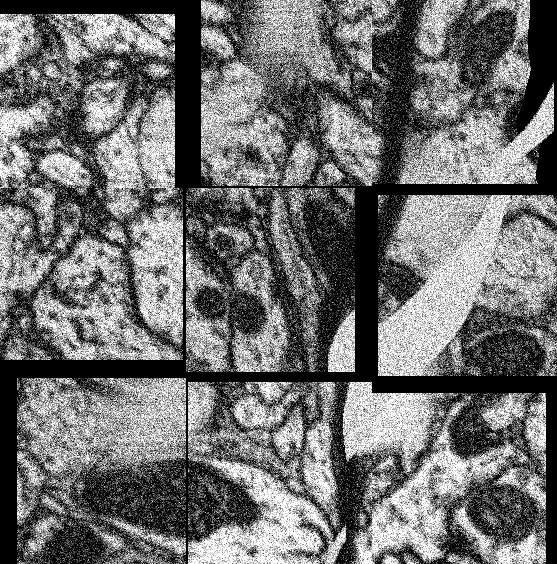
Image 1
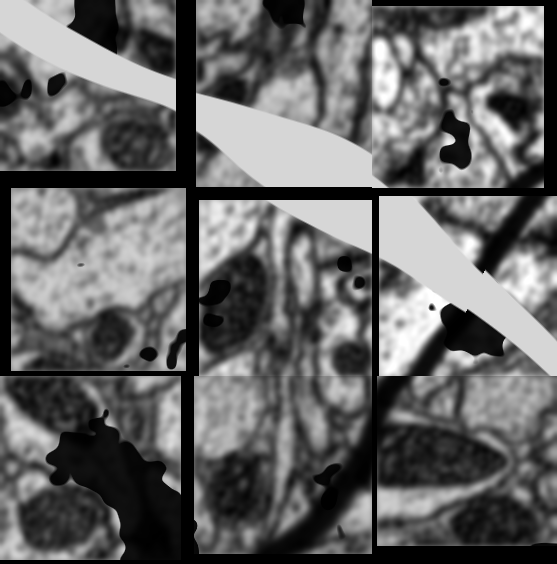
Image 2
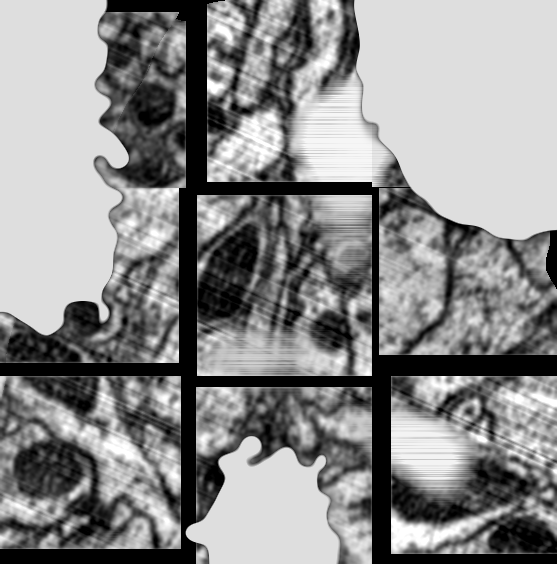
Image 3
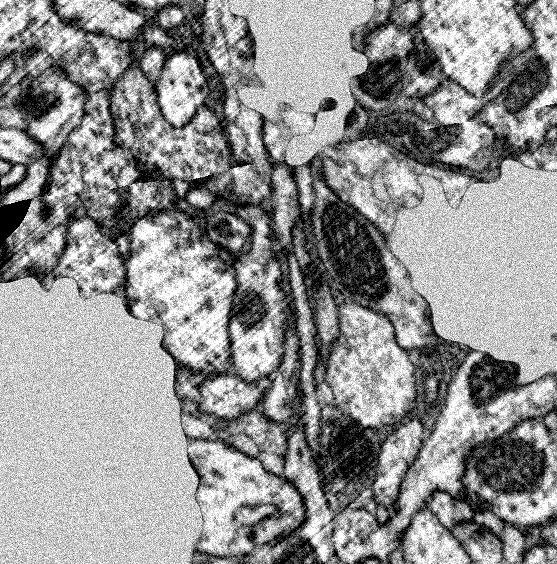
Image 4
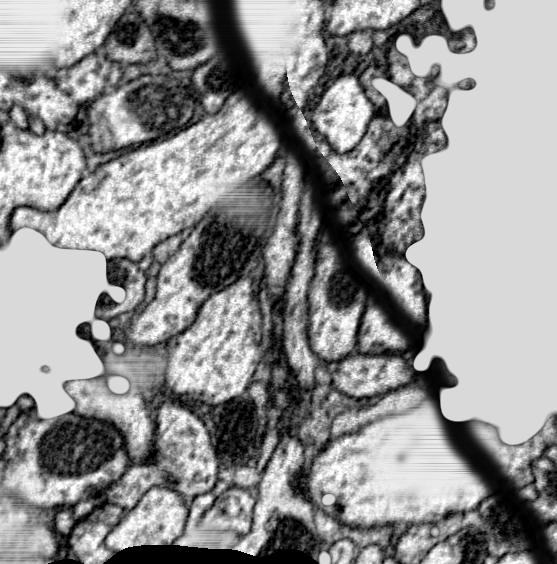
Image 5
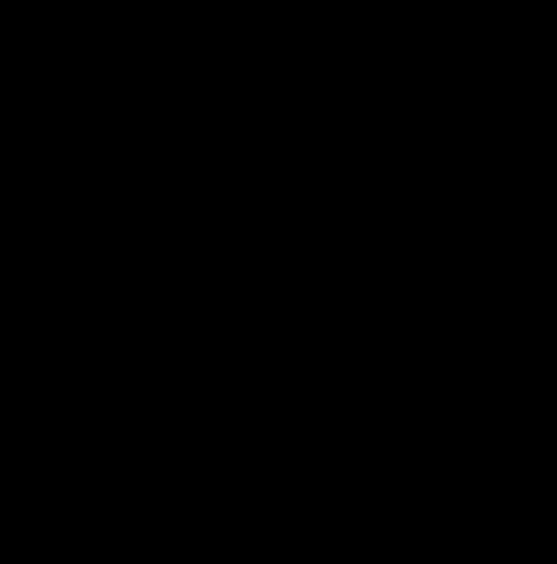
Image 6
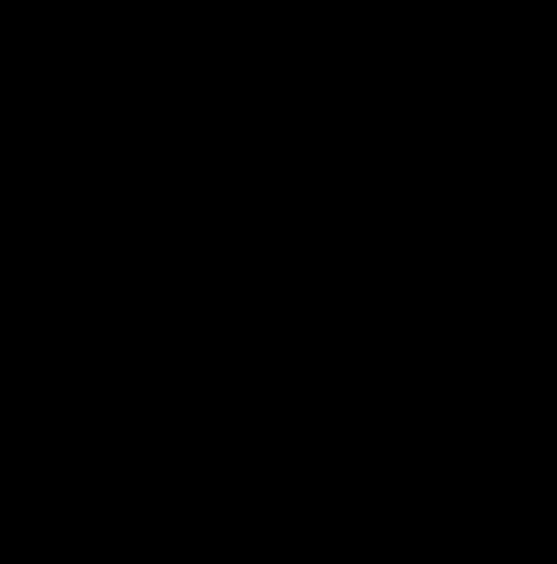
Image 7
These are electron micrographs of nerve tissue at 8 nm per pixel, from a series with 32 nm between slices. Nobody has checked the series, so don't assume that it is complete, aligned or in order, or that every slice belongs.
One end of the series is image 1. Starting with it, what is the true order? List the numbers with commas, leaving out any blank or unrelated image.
1, 3, 4, 2, 5

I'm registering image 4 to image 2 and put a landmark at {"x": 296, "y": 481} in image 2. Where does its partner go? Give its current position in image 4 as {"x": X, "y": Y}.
{"x": 299, "y": 441}

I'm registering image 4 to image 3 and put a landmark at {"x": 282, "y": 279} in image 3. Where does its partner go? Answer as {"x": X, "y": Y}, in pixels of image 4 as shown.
{"x": 297, "y": 254}

